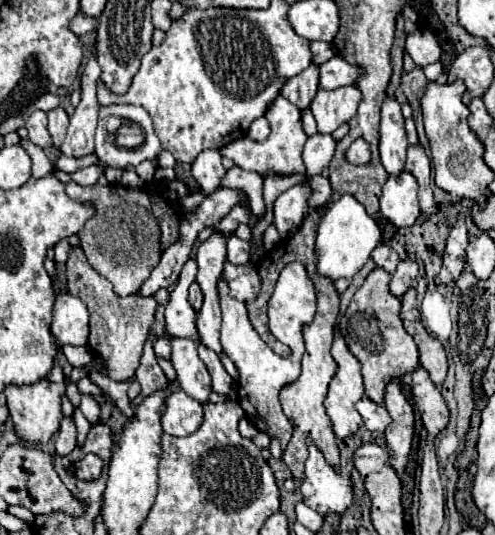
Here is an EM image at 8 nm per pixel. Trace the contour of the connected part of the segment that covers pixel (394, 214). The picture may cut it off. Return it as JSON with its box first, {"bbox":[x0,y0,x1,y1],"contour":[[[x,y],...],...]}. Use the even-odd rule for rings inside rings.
{"bbox":[379,171,421,227],"contour":[[[409,171],[397,177],[389,177],[383,185],[383,195],[379,199],[381,215],[389,219],[395,227],[411,227],[421,211],[417,201],[417,181]]]}

